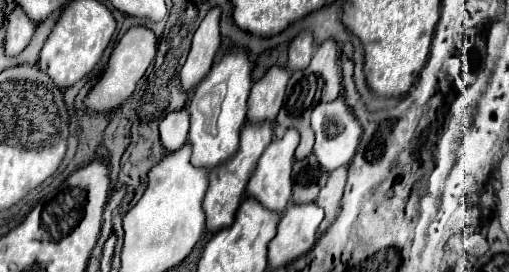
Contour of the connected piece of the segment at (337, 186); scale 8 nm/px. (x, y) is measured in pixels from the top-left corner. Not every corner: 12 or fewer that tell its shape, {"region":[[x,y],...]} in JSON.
{"region":[[347,167],[329,175],[317,197],[325,209],[319,235],[335,221],[347,181]]}

